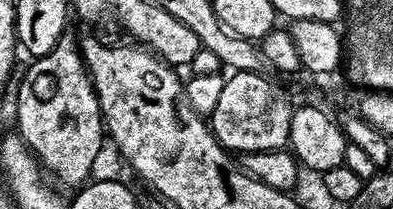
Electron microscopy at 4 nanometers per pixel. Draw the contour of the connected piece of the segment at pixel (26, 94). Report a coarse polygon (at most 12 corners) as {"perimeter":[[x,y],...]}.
{"perimeter":[[63,36],[20,80],[17,137],[59,187],[91,177],[102,109]]}

